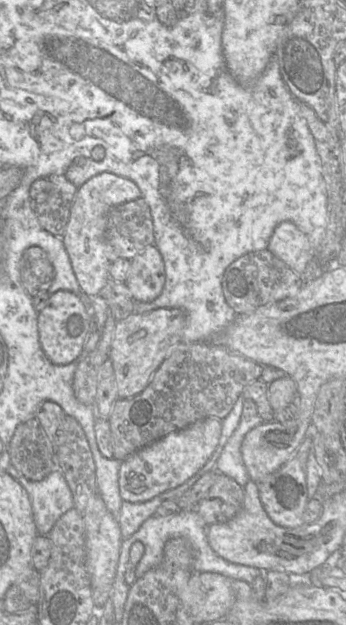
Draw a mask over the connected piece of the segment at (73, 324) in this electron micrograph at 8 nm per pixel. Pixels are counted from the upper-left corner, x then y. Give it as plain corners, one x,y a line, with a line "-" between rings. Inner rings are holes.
59,290
50,295
46,307
38,313
38,331
41,347
55,365
66,365
77,361
91,331
91,316
79,295

